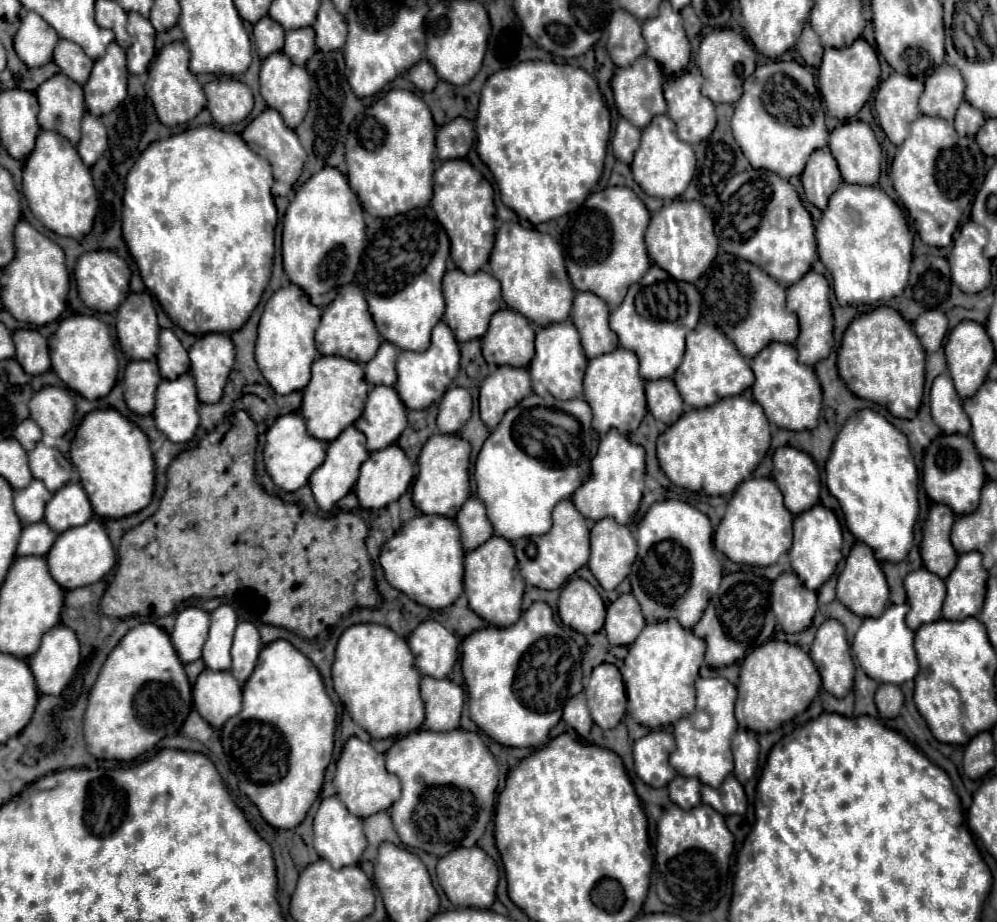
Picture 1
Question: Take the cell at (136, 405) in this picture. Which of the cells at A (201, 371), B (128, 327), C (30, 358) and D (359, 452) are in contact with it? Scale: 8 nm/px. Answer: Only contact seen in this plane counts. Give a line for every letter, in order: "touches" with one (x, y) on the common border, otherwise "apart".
A: apart
B: touches (140, 359)
C: apart
D: apart

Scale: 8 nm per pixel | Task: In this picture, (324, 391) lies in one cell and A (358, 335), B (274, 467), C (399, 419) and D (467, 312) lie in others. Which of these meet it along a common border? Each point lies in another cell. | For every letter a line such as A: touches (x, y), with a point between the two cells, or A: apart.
A: touches (343, 356)
B: touches (308, 431)
C: touches (363, 406)
D: apart

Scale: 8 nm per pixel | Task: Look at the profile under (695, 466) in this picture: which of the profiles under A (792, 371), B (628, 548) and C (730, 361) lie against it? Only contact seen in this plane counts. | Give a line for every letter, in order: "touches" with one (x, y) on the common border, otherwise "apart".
A: touches (761, 407)
B: apart
C: touches (717, 400)

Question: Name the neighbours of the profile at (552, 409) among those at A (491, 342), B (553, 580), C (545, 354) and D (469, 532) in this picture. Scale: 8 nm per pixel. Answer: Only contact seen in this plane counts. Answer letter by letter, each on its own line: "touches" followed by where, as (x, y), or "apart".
A: apart
B: touches (551, 523)
C: touches (563, 399)
D: touches (485, 512)

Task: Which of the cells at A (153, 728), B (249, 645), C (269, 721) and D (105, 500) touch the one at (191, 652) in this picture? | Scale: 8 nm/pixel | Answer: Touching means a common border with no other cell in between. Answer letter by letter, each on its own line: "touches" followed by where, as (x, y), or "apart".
A: touches (175, 650)
B: apart
C: apart
D: apart

